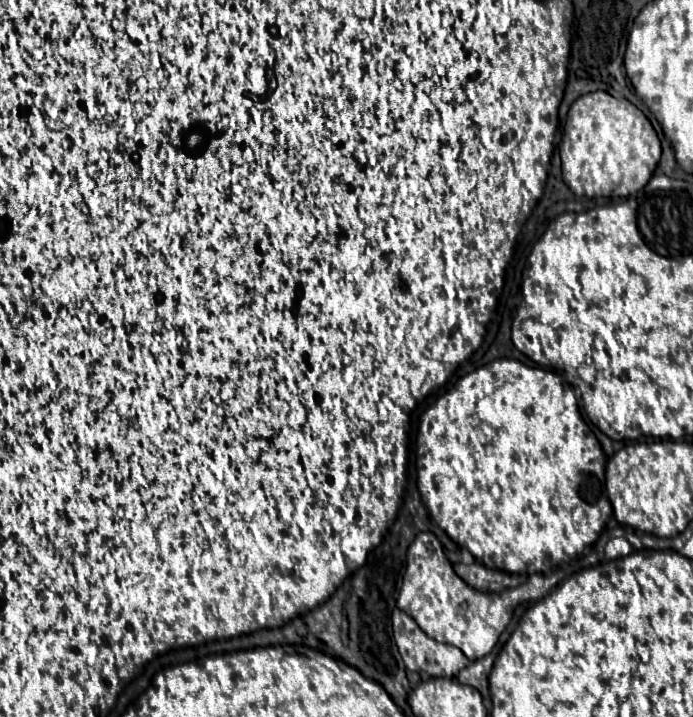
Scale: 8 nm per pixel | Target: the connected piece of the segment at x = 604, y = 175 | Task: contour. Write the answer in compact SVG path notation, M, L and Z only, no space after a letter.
M597 90L597 92L589 92L585 96L577 98L573 102L573 106L569 108L559 154L561 154L561 162L563 162L563 182L573 190L573 194L577 194L577 196L585 194L591 198L593 196L613 198L613 196L635 194L649 182L651 174L657 168L659 156L661 156L661 142L659 142L657 132L653 130L651 122L639 108L635 108L625 98L613 98L611 94Z

